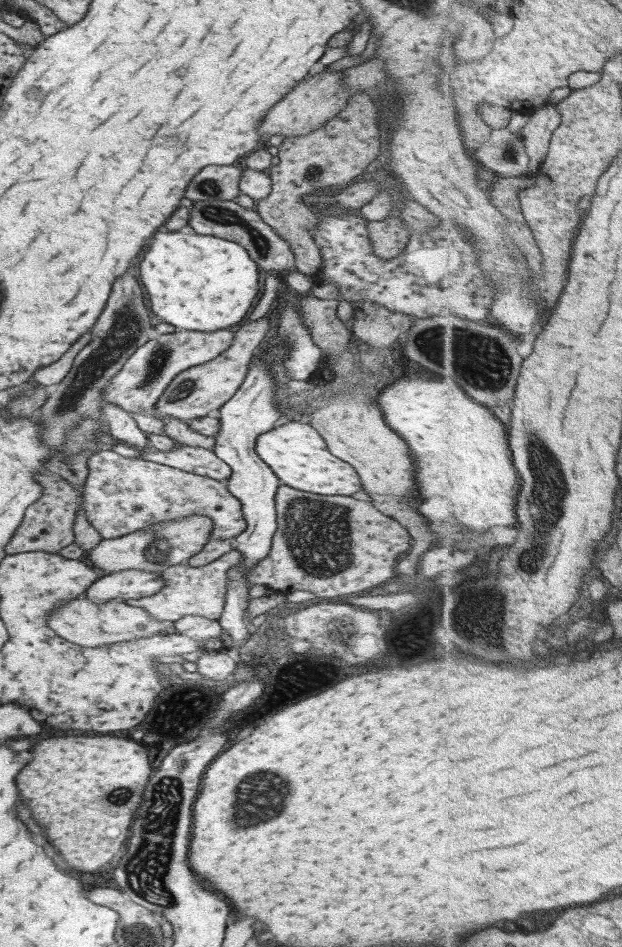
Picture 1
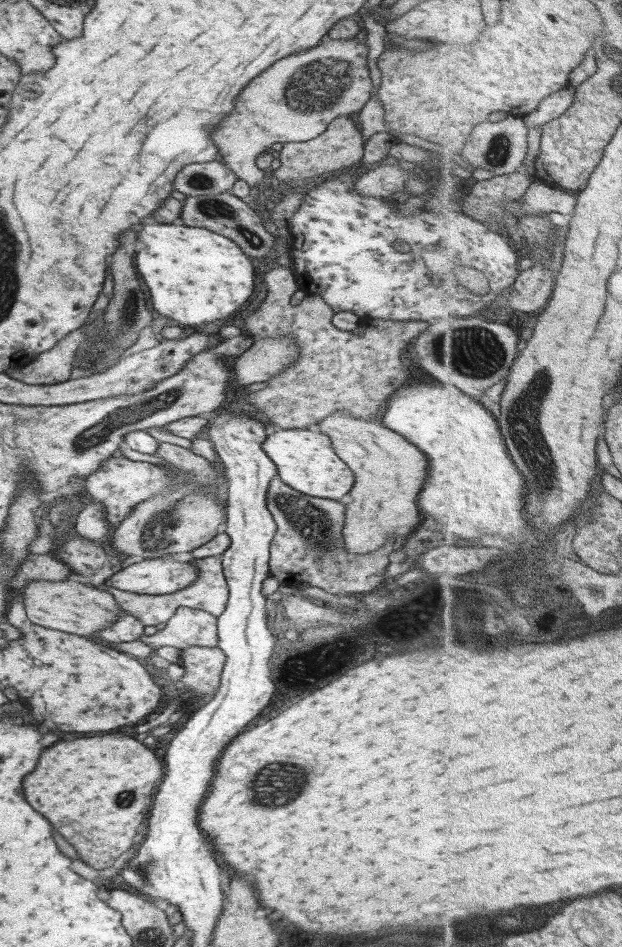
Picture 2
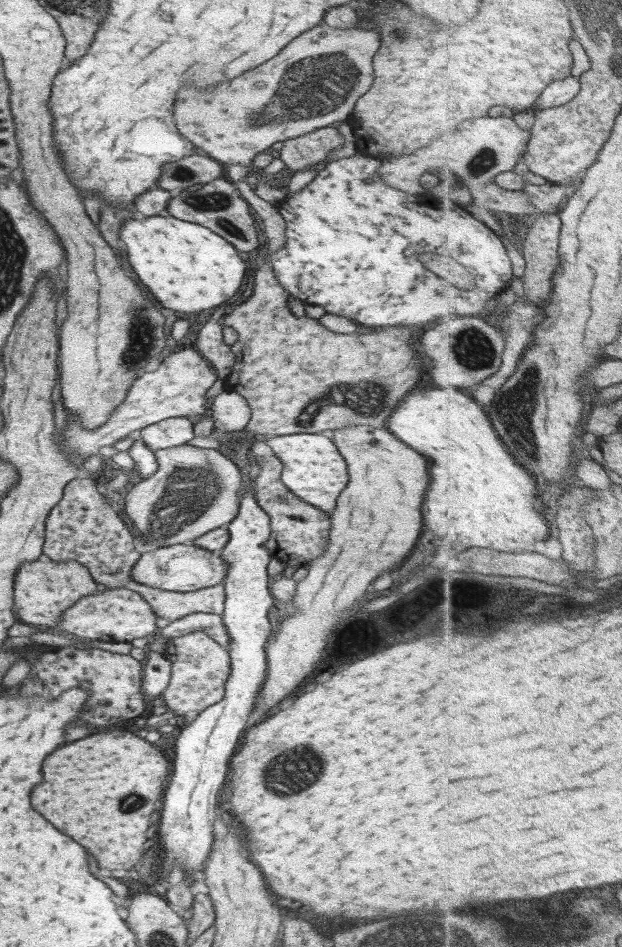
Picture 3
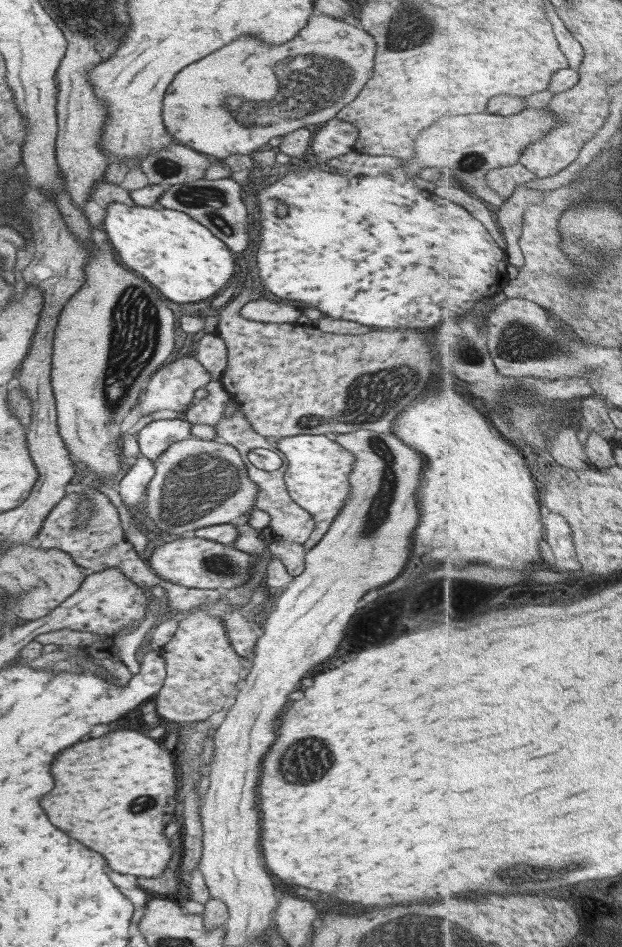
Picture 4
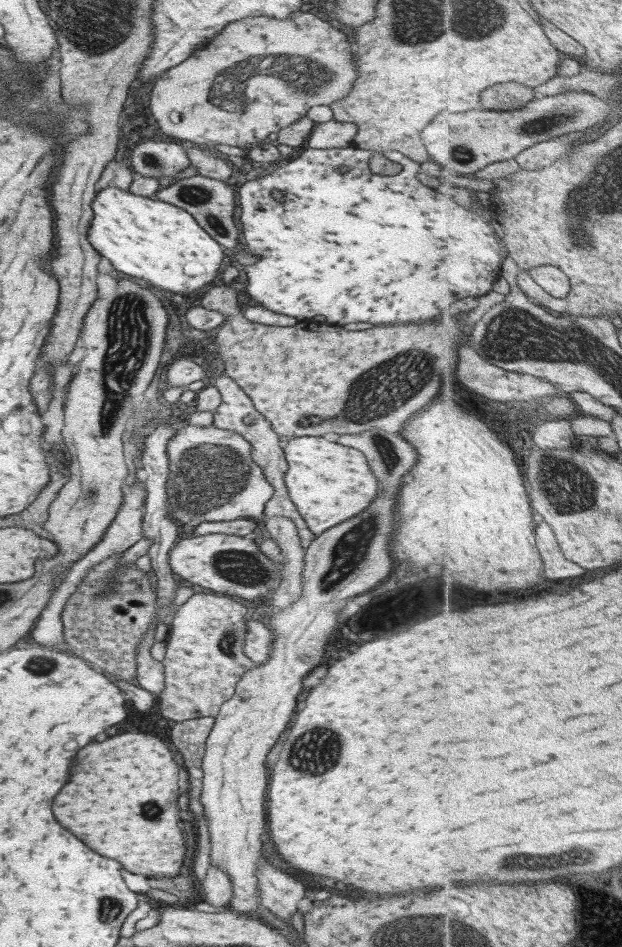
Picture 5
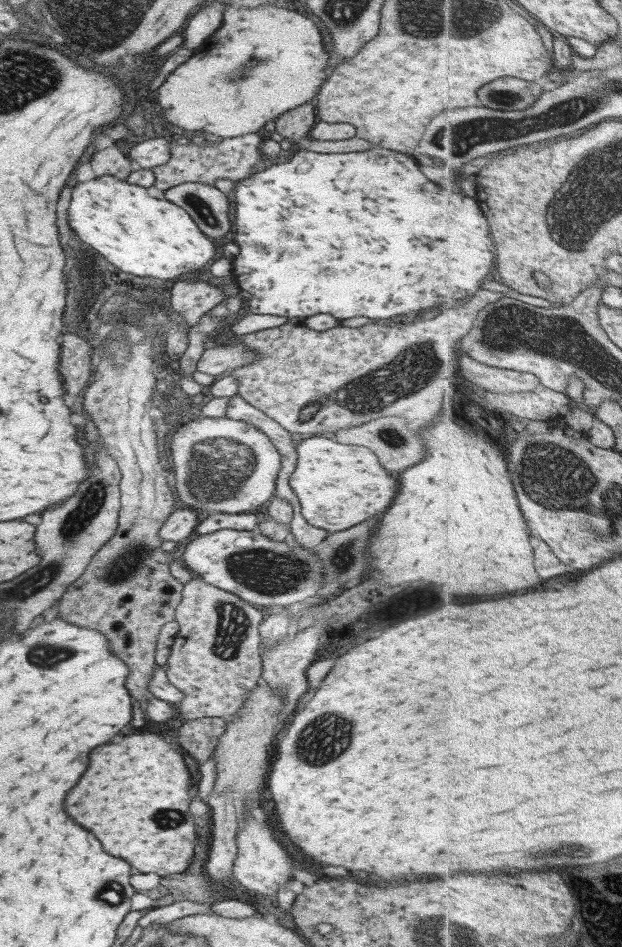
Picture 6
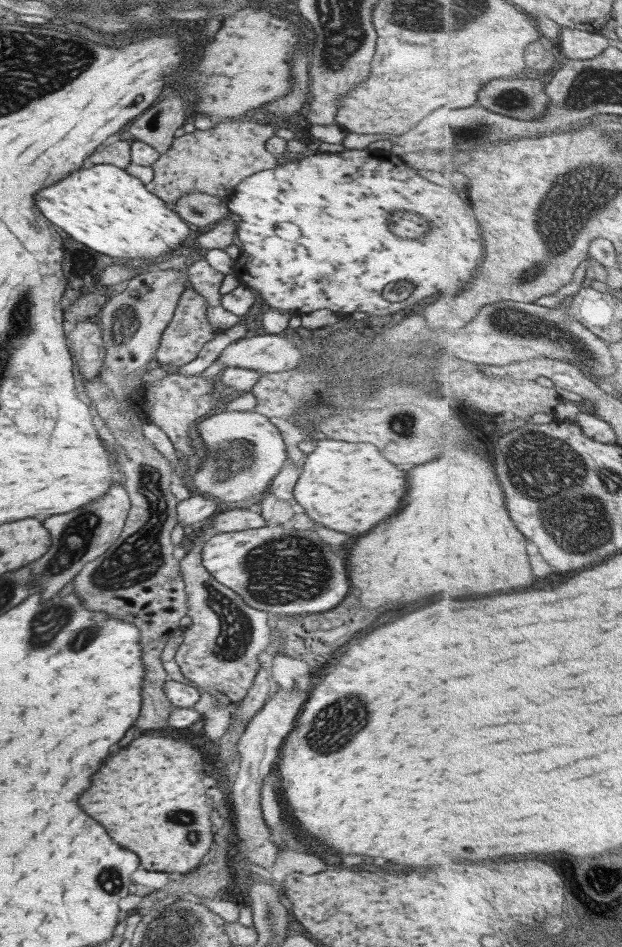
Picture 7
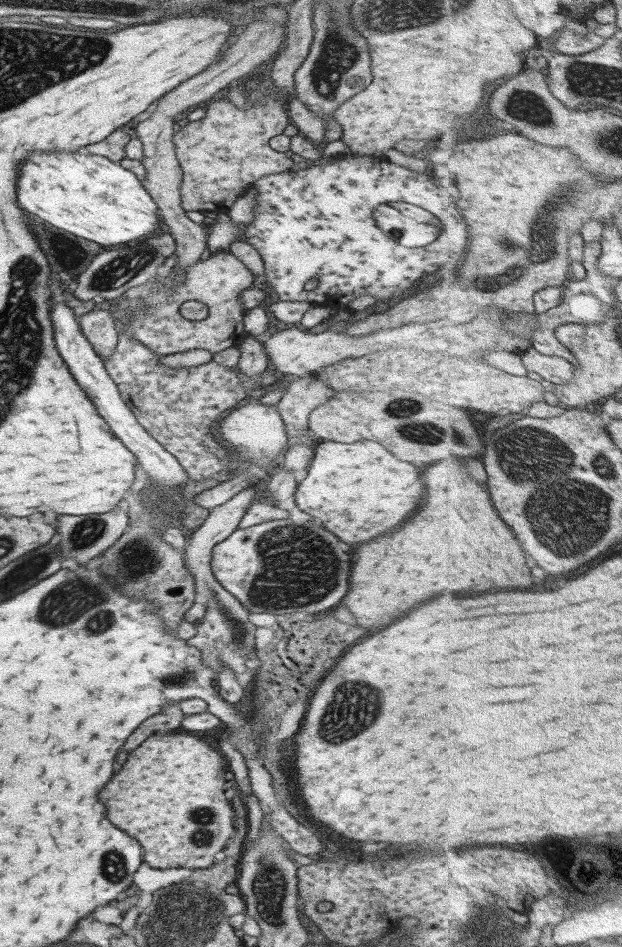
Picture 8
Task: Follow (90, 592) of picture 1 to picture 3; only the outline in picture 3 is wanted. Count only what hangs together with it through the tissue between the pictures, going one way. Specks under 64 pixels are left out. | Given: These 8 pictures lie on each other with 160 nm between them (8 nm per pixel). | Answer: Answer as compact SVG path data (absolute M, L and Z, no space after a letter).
M157 543L153 551L140 553L131 567L130 578L149 588L171 592L191 592L219 584L226 573L226 562L217 552L188 544L162 545Z

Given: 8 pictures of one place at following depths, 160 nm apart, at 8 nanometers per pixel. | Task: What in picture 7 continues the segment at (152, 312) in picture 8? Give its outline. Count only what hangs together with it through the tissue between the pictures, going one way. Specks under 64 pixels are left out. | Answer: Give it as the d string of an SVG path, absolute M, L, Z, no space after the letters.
M185 288L183 290L178 298L171 321L161 333L160 343L154 352L154 362L180 367L197 356L197 352L201 350L201 346L208 340L211 340L218 332L217 330L212 331L211 327L209 327L205 314L206 308L205 299L198 295L192 288Z

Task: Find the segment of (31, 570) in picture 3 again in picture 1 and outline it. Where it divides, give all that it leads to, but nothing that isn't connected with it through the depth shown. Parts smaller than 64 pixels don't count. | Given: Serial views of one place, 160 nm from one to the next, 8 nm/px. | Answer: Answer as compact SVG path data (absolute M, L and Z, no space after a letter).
M84 594L64 602L50 612L46 623L57 636L90 650L99 650L101 646L108 646L116 642L149 638L165 633L167 628L174 625L168 620L152 619L149 613L142 608L131 606L128 601L124 602L114 598L107 602L91 602Z

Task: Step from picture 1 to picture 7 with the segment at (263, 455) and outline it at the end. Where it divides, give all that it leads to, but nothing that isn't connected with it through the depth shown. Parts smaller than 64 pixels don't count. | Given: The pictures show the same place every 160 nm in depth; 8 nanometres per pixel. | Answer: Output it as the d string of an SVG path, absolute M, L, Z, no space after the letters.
M317 440L315 448L307 454L305 464L301 466L301 472L292 488L293 502L299 502L299 506L305 510L305 514L313 520L323 524L325 528L331 528L335 532L345 534L363 534L389 514L393 514L399 508L401 496L405 494L405 474L395 470L393 464L383 460L379 450L373 444L347 444L337 440Z

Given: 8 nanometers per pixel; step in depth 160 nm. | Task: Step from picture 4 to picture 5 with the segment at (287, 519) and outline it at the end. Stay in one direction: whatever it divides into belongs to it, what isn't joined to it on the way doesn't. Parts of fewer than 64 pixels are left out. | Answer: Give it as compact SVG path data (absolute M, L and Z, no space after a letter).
M223 372L219 377L211 379L210 385L220 392L220 403L213 410L212 426L221 430L230 430L235 434L241 434L242 437L249 443L250 457L253 462L262 470L264 479L271 485L271 498L265 503L262 514L264 519L269 519L270 516L284 516L291 520L297 531L300 545L303 549L315 538L314 534L307 529L302 516L298 513L295 505L288 497L284 485L284 474L287 470L287 463L284 457L282 448L279 447L279 436L271 430L269 423L261 416L252 406L252 402L248 396L233 383L231 378L227 377Z

